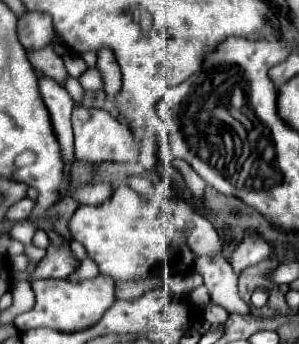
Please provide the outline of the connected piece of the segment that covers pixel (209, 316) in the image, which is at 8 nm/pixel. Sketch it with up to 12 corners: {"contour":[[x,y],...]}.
{"contour":[[205,307],[204,319],[219,326],[228,319],[223,307]]}

